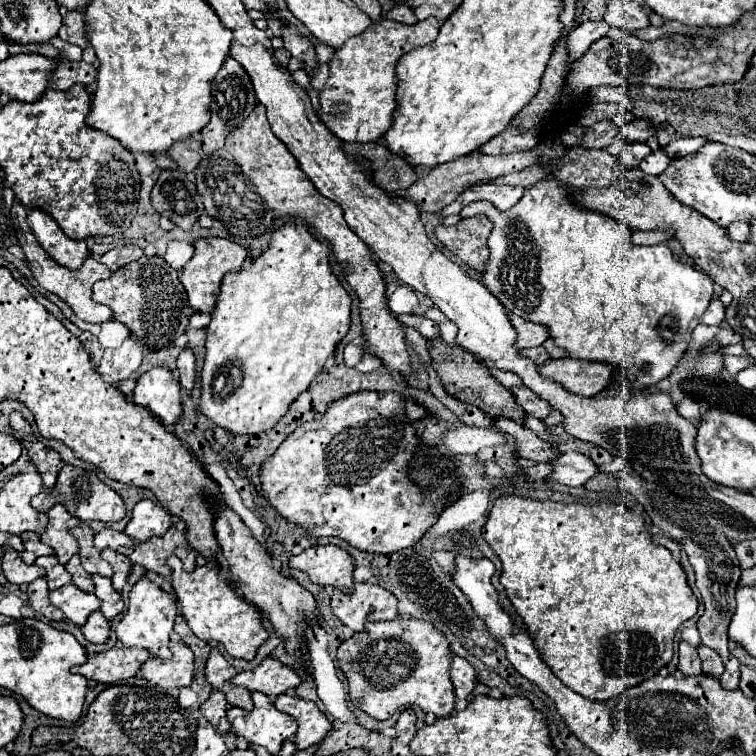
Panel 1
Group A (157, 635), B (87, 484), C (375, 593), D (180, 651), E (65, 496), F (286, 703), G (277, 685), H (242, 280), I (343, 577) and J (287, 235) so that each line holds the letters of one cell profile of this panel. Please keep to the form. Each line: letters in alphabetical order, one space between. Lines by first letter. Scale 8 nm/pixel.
A
B E
C
D
F
G
H J
I

